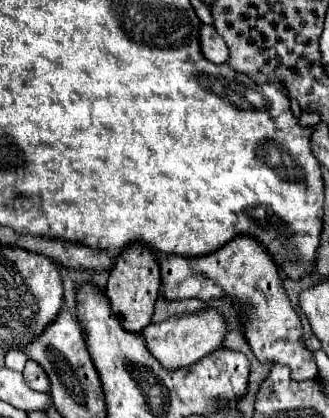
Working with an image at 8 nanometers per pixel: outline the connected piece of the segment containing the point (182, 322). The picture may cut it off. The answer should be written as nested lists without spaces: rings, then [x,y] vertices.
[[[206,308],[200,312],[192,312],[192,314],[170,316],[168,320],[160,324],[150,324],[142,330],[142,334],[146,338],[148,350],[164,368],[180,368],[180,366],[192,366],[200,358],[220,348],[224,338],[228,336],[228,320],[220,310]]]

